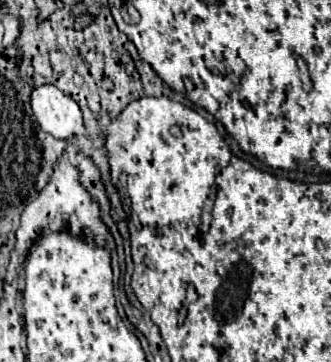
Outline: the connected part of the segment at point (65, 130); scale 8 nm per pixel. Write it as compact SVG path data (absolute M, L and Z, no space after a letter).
M52 84L36 86L30 92L30 106L38 126L54 138L72 138L84 130L78 104Z

